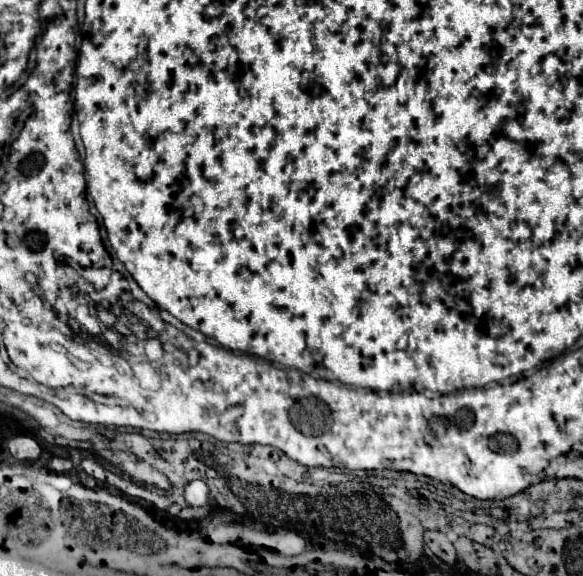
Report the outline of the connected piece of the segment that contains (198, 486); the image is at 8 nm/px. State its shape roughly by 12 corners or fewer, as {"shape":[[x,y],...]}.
{"shape":[[204,481],[186,485],[184,497],[192,507],[208,499]]}

